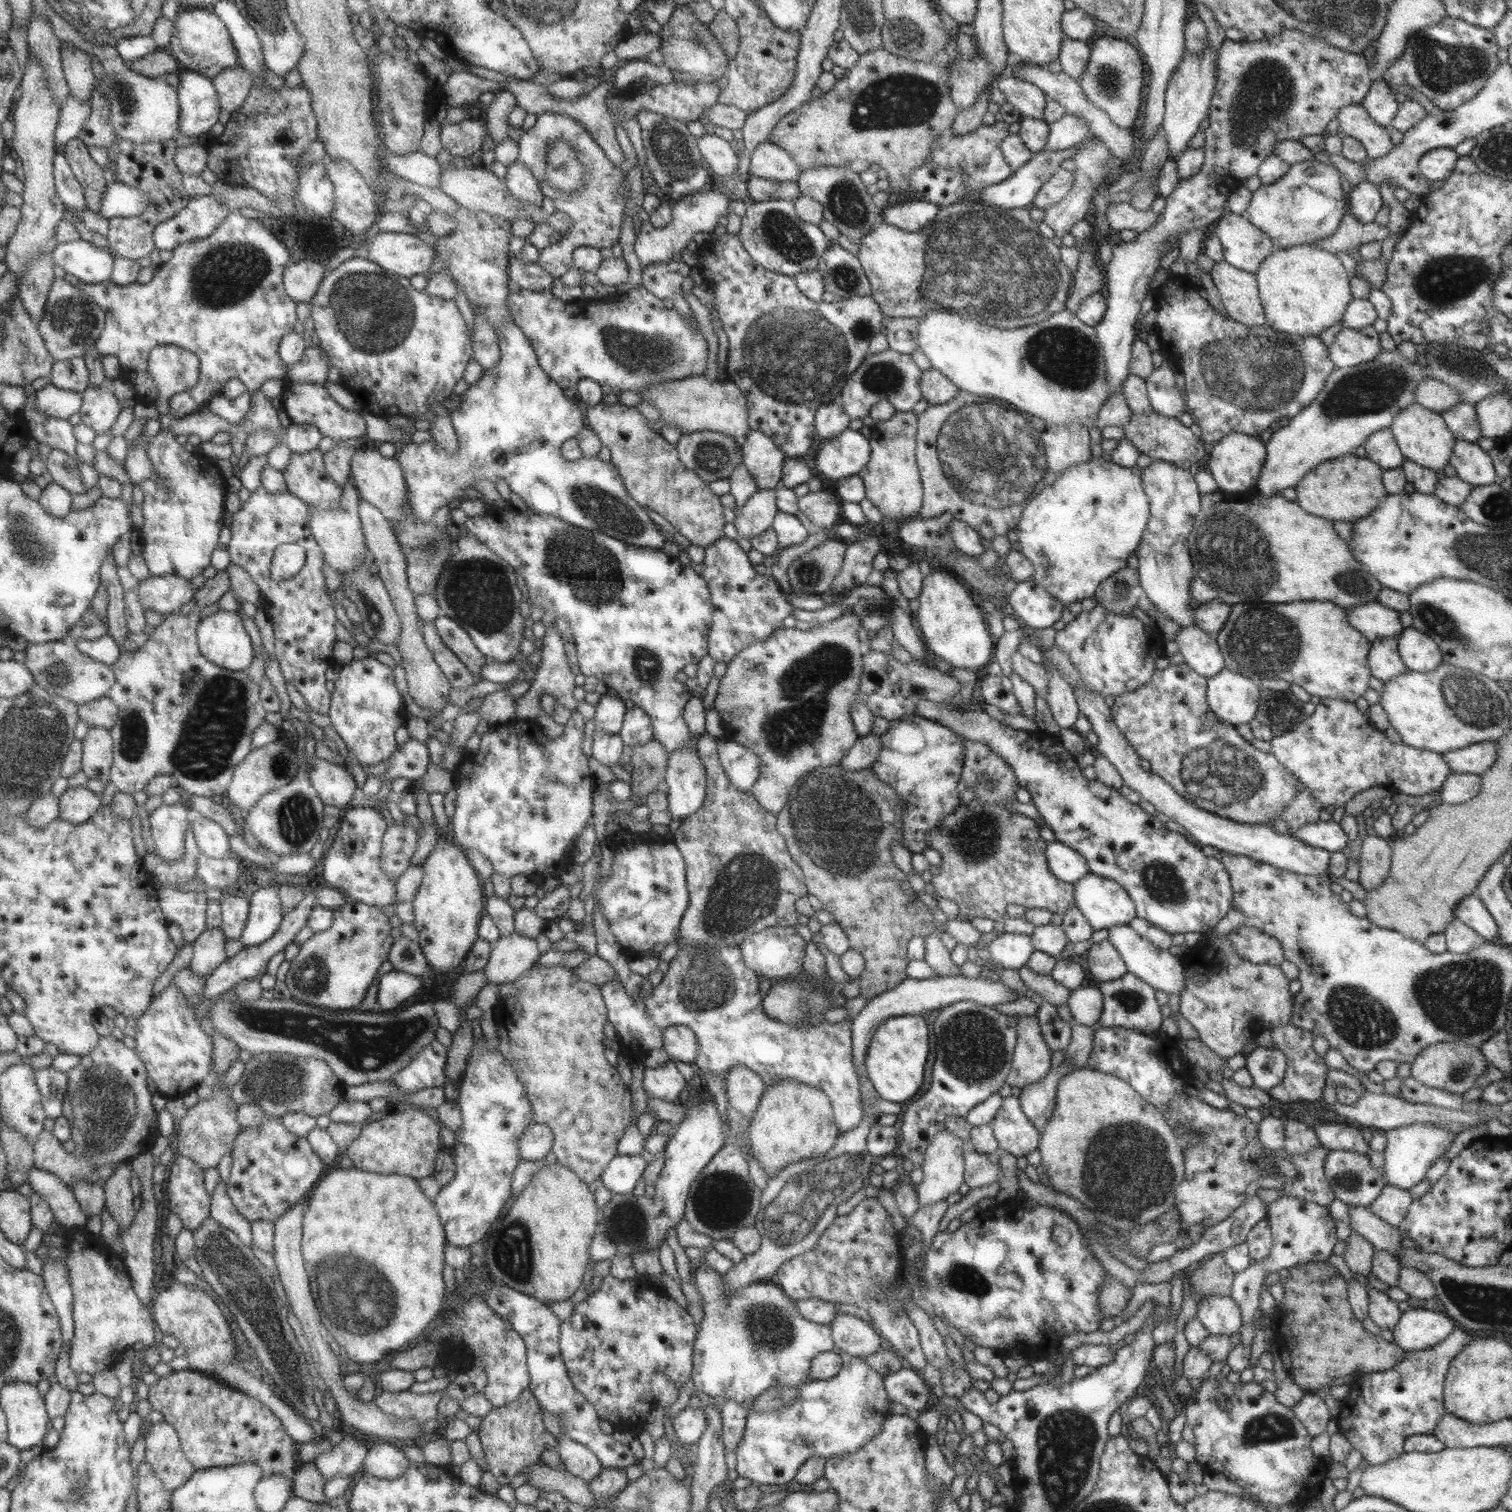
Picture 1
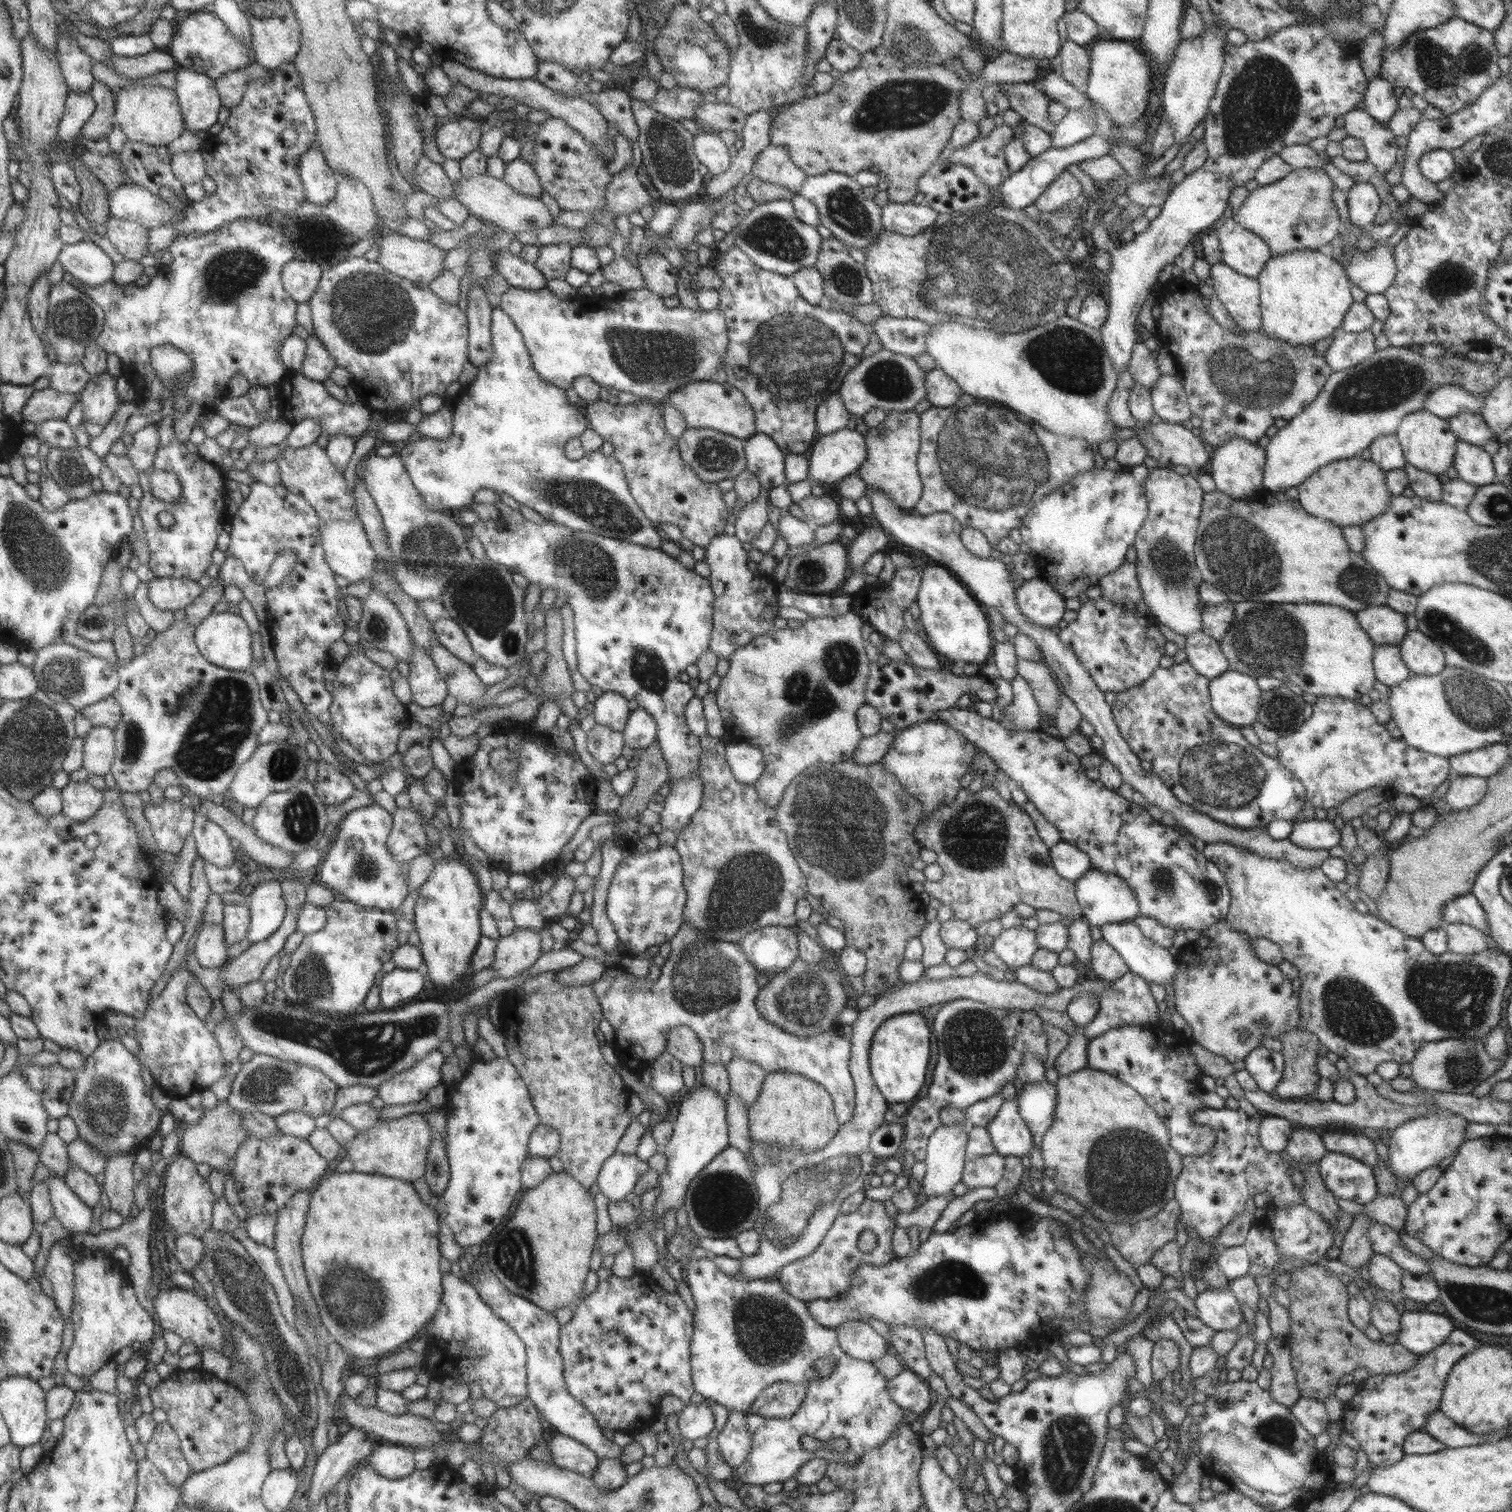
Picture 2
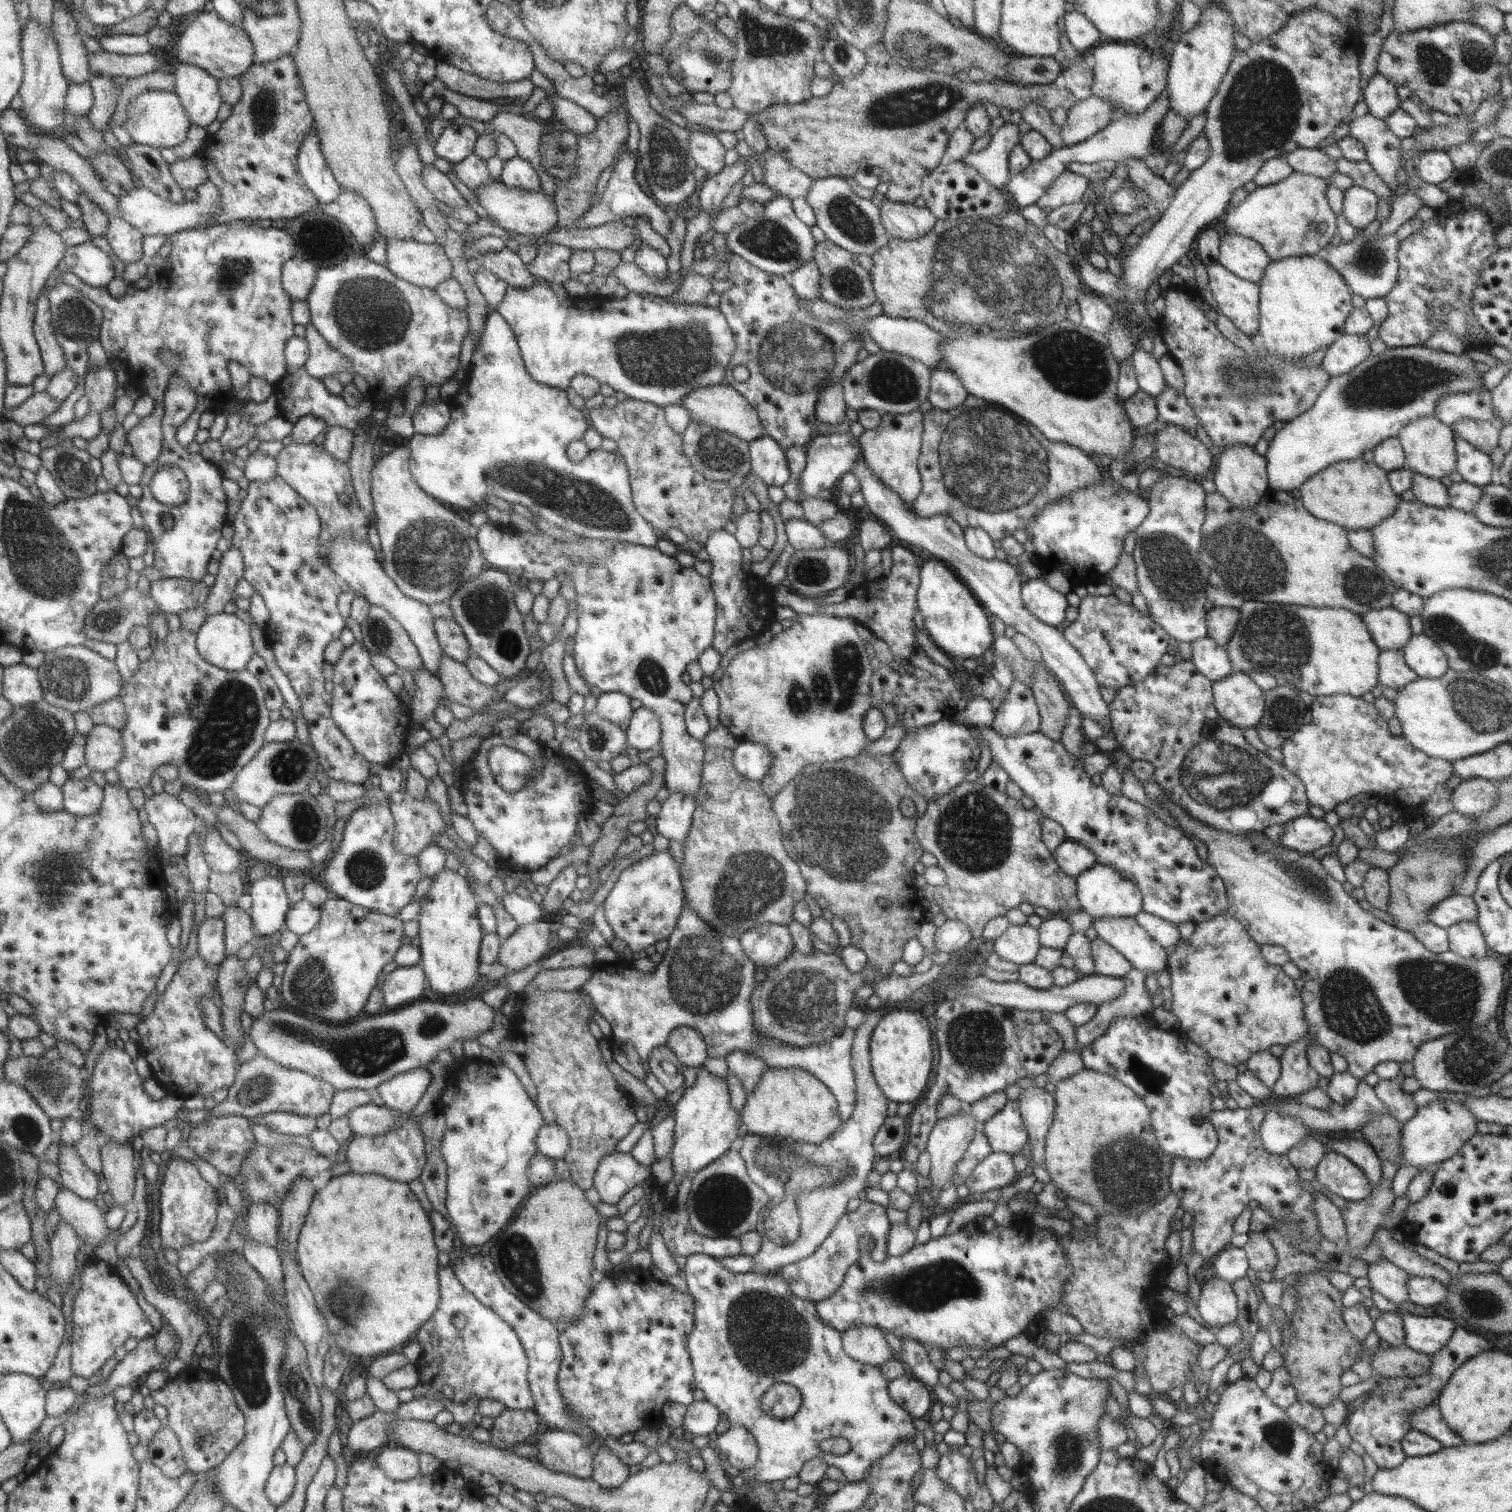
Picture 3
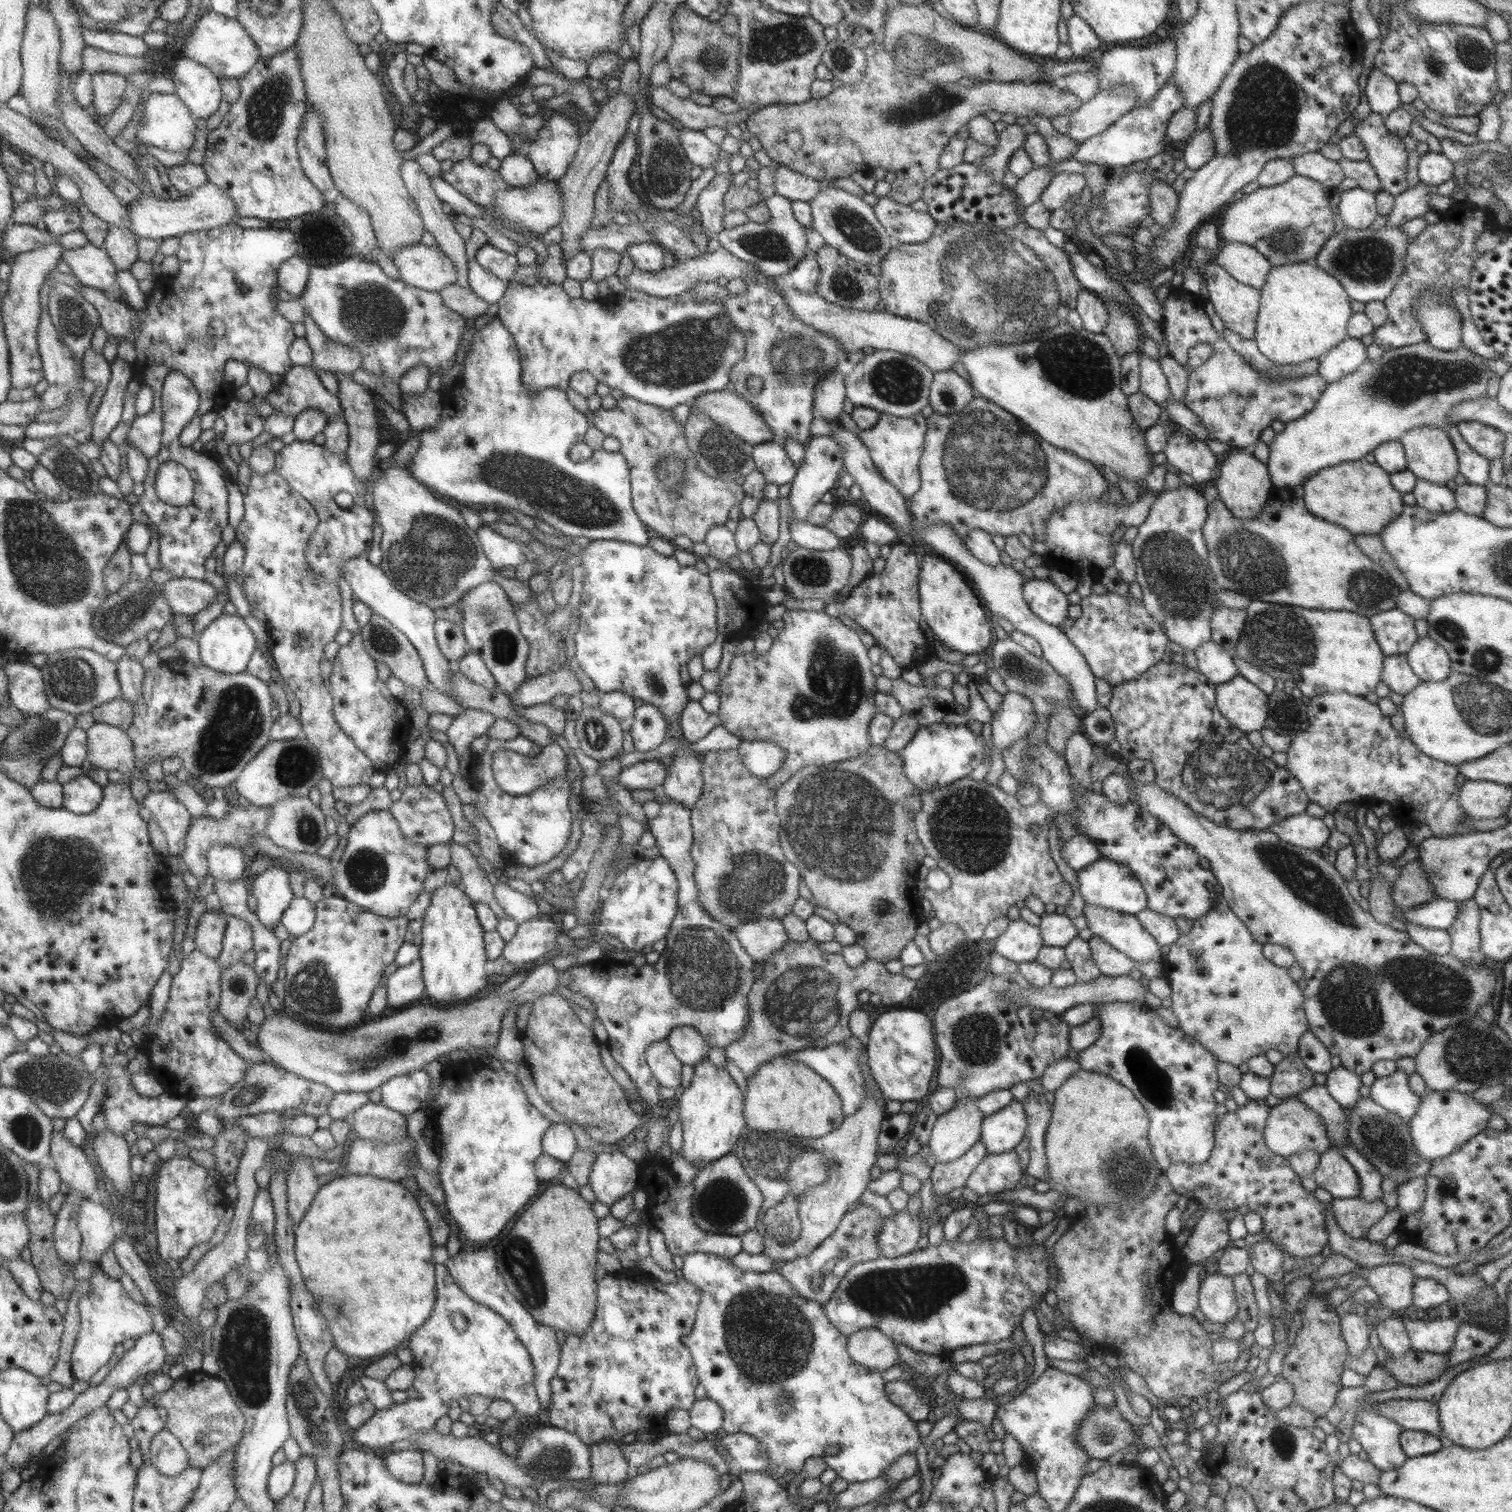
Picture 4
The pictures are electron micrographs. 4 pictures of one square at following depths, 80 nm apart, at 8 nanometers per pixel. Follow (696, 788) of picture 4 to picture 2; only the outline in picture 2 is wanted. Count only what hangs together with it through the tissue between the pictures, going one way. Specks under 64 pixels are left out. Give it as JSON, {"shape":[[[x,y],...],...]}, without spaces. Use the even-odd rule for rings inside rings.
{"shape":[[[503,517],[499,519],[478,519],[475,524],[468,527],[469,534],[477,536],[484,548],[486,557],[495,564],[502,564],[507,568],[521,574],[531,584],[537,584],[540,590],[546,588],[556,588],[558,592],[564,592],[567,596],[567,602],[574,615],[574,641],[575,654],[577,662],[577,672],[591,685],[591,687],[600,688],[602,692],[615,692],[623,696],[627,701],[635,700],[639,708],[643,708],[653,718],[657,728],[656,741],[658,742],[659,751],[663,760],[668,766],[668,775],[671,778],[686,778],[690,772],[698,769],[699,755],[699,737],[690,734],[683,716],[683,710],[693,698],[693,689],[687,683],[679,681],[679,674],[687,668],[687,666],[695,664],[697,657],[708,649],[710,634],[712,631],[712,604],[714,601],[713,591],[710,589],[709,582],[706,578],[697,575],[693,569],[683,567],[676,558],[665,554],[661,549],[647,548],[619,539],[612,539],[607,536],[599,536],[589,534],[588,532],[573,532],[565,528],[561,524],[557,524],[552,520],[545,520],[541,525],[531,523],[530,521],[522,522],[517,526],[509,526]]]}

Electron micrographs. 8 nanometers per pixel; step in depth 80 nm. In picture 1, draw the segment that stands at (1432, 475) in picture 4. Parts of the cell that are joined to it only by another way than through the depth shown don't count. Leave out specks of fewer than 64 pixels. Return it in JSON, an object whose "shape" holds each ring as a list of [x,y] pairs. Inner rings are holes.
{"shape":[[[1416,402],[1402,408],[1394,417],[1389,430],[1405,459],[1433,472],[1447,465],[1456,438],[1449,432],[1440,414],[1419,406]]]}

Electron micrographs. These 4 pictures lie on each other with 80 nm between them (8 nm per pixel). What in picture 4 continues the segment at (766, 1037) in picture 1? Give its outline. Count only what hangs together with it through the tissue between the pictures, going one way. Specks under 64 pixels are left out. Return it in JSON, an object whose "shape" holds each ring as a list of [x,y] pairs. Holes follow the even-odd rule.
{"shape":[[[669,800],[661,805],[659,814],[655,818],[648,820],[647,829],[654,838],[659,856],[662,856],[672,868],[678,886],[676,900],[678,911],[671,921],[669,932],[664,936],[665,949],[655,963],[644,963],[640,967],[610,958],[599,958],[584,965],[571,965],[567,968],[570,974],[567,989],[585,996],[593,1004],[597,1020],[603,1025],[608,1036],[605,1045],[615,1062],[624,1068],[630,1078],[636,1092],[634,1098],[656,1110],[659,1101],[657,1088],[660,1084],[644,1059],[645,1047],[652,1042],[665,1039],[669,1031],[683,1025],[694,1028],[704,1038],[709,1048],[712,1046],[723,1048],[737,1040],[748,1021],[747,993],[754,981],[751,971],[754,960],[739,945],[732,929],[709,916],[697,900],[698,888],[693,876],[694,862],[690,855],[693,844],[690,810],[685,805]],[[854,1035],[841,1044],[832,1044],[823,1048],[805,1048],[803,1050],[786,1052],[782,1057],[795,1059],[807,1067],[812,1068],[822,1079],[825,1079],[831,1088],[840,1096],[842,1111],[845,1117],[855,1114],[860,1109],[861,1103],[866,1097],[866,1082],[862,1070],[858,1065],[860,1052],[864,1050],[864,1045],[859,1042]]]}

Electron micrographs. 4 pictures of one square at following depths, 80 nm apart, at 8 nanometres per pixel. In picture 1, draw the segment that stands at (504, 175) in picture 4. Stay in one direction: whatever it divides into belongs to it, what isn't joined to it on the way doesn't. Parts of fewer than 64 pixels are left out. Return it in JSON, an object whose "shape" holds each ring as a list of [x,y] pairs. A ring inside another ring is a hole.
{"shape":[[[515,160],[506,166],[504,181],[507,192],[515,200],[519,200],[521,204],[527,204],[527,206],[541,207],[544,197],[541,194],[539,181],[525,165]]]}

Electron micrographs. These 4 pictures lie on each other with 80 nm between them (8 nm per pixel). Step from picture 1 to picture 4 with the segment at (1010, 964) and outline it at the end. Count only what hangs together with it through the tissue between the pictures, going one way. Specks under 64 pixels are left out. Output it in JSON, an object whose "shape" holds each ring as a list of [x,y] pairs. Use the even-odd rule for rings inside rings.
{"shape":[[[1020,918],[1006,921],[1004,931],[994,939],[994,952],[1017,964],[1033,961],[1043,946],[1038,926]]]}

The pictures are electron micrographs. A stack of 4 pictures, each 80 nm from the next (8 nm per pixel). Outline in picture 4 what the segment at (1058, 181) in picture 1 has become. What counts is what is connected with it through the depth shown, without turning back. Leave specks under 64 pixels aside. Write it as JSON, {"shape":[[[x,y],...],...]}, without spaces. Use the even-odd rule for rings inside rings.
{"shape":[[[1059,172],[1047,184],[1047,188],[1041,192],[1039,202],[1048,210],[1054,211],[1067,205],[1067,200],[1074,195],[1081,194],[1087,186],[1084,176],[1077,173]]]}

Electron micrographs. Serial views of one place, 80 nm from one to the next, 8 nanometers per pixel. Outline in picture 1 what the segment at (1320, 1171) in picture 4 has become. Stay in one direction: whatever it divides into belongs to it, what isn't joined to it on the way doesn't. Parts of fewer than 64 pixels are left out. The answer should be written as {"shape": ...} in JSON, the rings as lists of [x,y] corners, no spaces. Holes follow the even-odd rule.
{"shape":[[[1351,1150],[1329,1151],[1323,1171],[1335,1199],[1348,1206],[1368,1208],[1385,1187],[1368,1156]]]}

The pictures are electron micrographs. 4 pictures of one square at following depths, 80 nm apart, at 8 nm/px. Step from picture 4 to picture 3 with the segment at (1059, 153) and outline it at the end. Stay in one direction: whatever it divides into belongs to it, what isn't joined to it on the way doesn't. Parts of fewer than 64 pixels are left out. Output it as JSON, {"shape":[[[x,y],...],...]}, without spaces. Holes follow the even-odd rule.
{"shape":[[[1030,100],[1019,112],[1022,120],[1029,124],[1031,129],[1045,137],[1052,150],[1064,146],[1060,135],[1060,126],[1052,121],[1049,112],[1040,104]]]}

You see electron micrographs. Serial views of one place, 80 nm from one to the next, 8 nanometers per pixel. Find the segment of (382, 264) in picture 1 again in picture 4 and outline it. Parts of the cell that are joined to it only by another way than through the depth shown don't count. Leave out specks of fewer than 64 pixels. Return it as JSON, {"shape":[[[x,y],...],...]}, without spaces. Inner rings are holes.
{"shape":[[[419,242],[399,249],[395,255],[391,255],[390,259],[397,268],[399,280],[427,292],[439,292],[442,288],[445,288],[445,285],[451,285],[457,281],[457,272],[455,272],[453,262],[450,262],[449,258],[439,250],[438,246],[429,247]]]}

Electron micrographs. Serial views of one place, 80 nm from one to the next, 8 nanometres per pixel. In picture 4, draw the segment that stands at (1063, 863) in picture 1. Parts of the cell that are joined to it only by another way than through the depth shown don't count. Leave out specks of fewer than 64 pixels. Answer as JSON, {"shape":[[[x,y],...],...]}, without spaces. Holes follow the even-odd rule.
{"shape":[[[1081,833],[1072,836],[1061,846],[1061,858],[1075,872],[1095,862],[1100,857],[1100,850],[1094,840]]]}

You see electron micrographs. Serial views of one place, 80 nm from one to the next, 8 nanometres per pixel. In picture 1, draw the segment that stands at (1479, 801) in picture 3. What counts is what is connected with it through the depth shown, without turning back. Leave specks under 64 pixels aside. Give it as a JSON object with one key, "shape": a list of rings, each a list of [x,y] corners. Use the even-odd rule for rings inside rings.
{"shape":[[[1450,772],[1439,788],[1438,802],[1447,805],[1459,805],[1468,802],[1479,792],[1480,784],[1480,775]]]}

